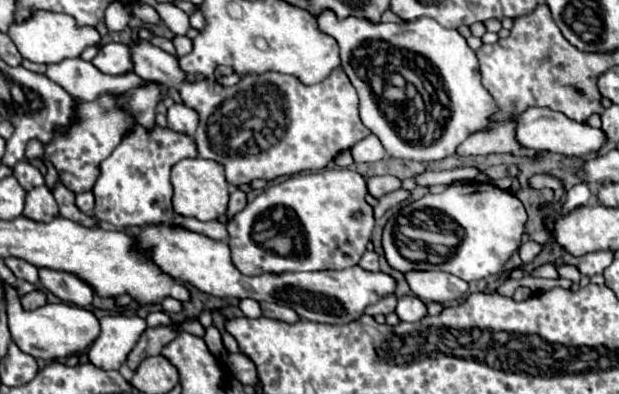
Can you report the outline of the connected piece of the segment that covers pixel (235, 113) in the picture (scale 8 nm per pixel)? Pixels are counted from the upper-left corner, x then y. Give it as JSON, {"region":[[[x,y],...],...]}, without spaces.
{"region":[[[150,43],[130,47],[136,75],[176,89],[182,103],[200,115],[200,125],[194,135],[198,155],[224,165],[230,185],[244,185],[252,179],[272,181],[300,171],[318,171],[340,151],[352,149],[354,143],[370,133],[360,121],[358,95],[342,67],[310,87],[298,83],[292,75],[268,71],[262,75],[244,75],[238,85],[224,89],[212,79],[186,81],[178,57],[160,47]]]}

